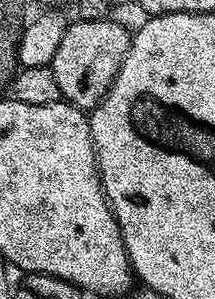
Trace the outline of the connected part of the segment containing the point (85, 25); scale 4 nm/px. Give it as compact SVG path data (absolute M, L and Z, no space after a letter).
M110 17L103 21L73 21L66 26L63 41L59 41L59 49L55 49L51 64L64 102L82 109L92 109L111 89L129 52L131 38L130 28L116 23L115 19Z

